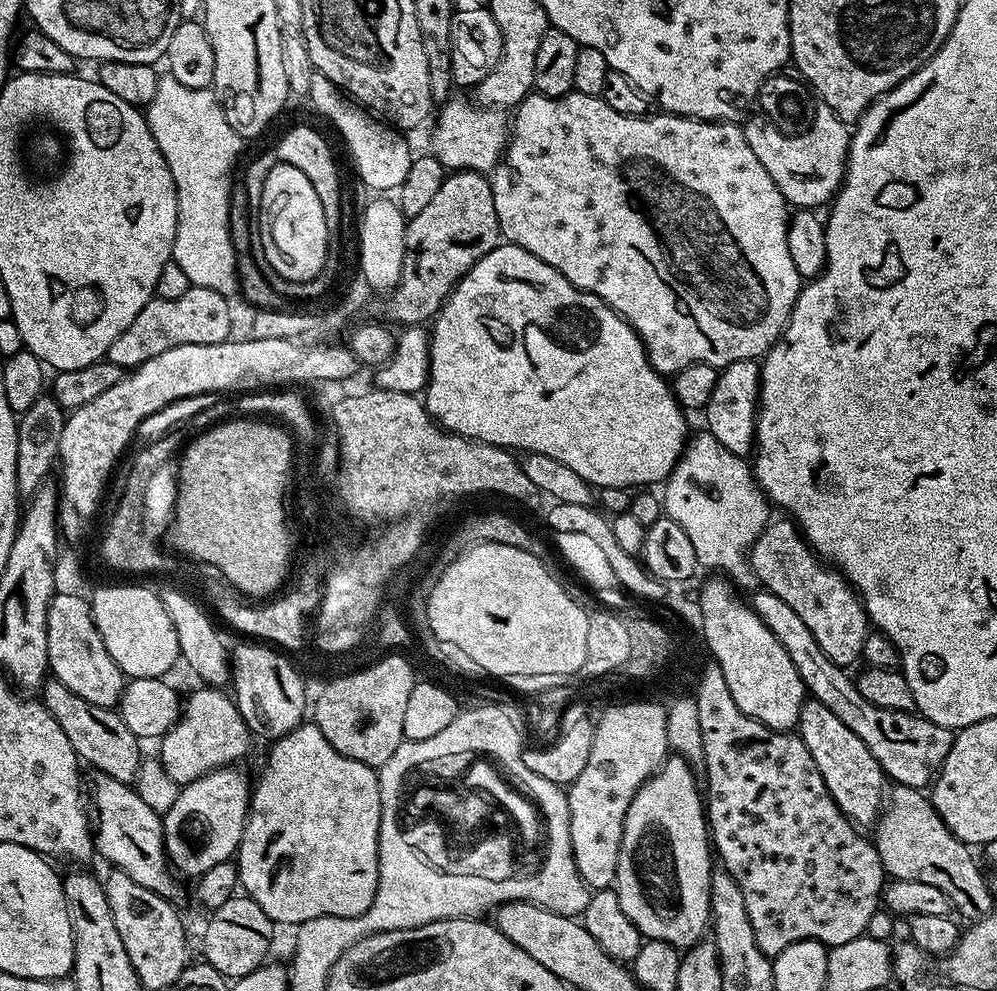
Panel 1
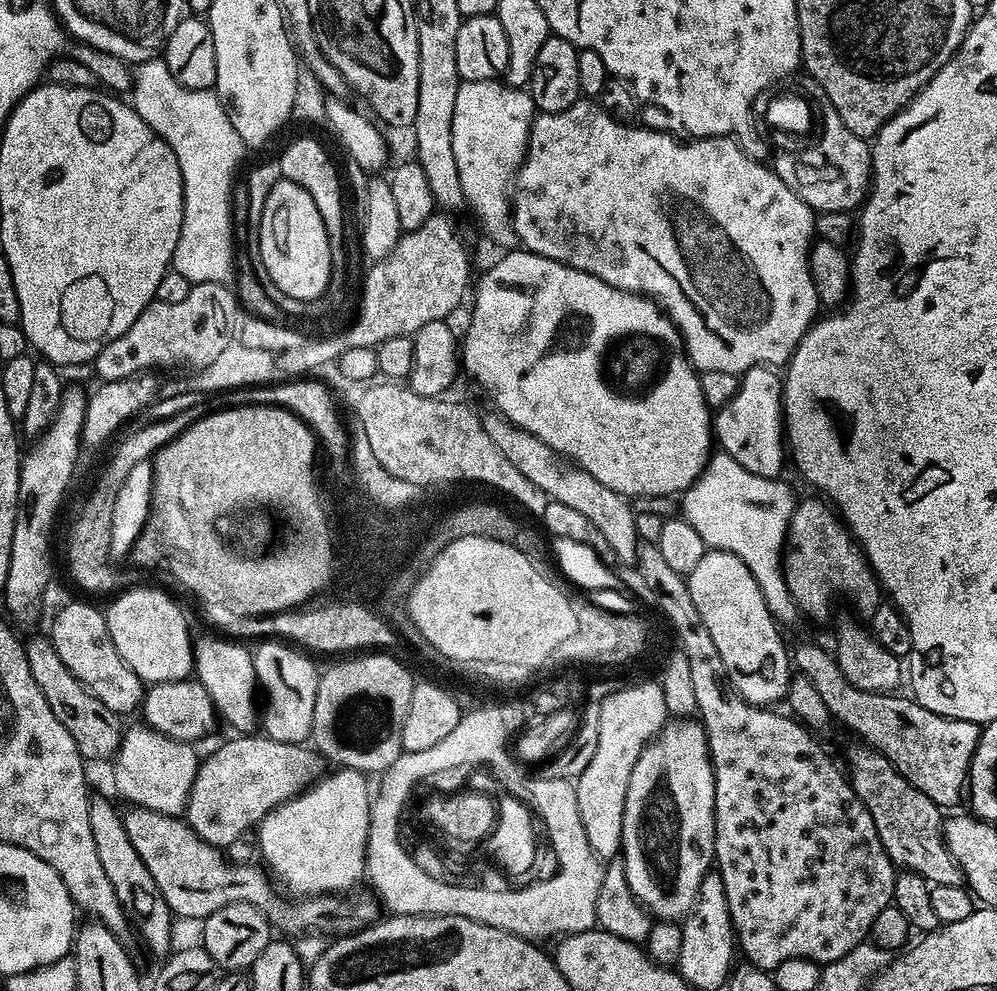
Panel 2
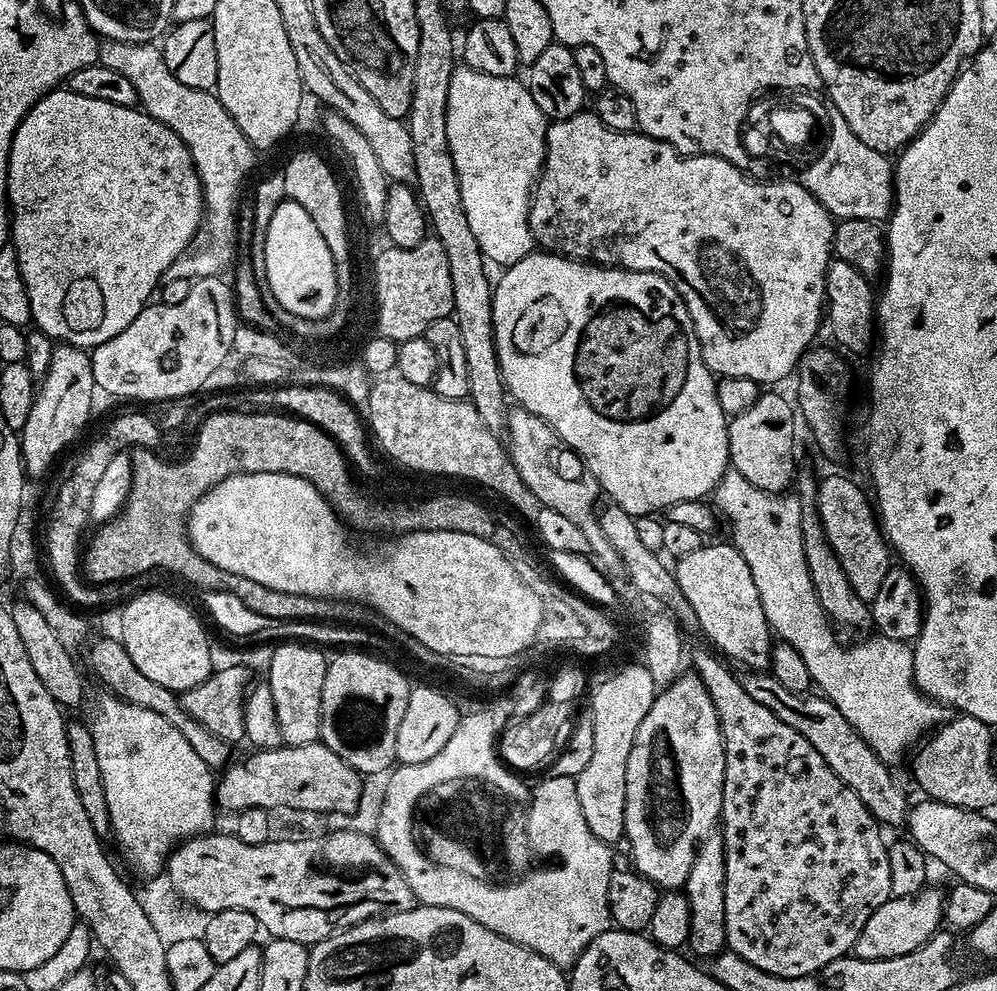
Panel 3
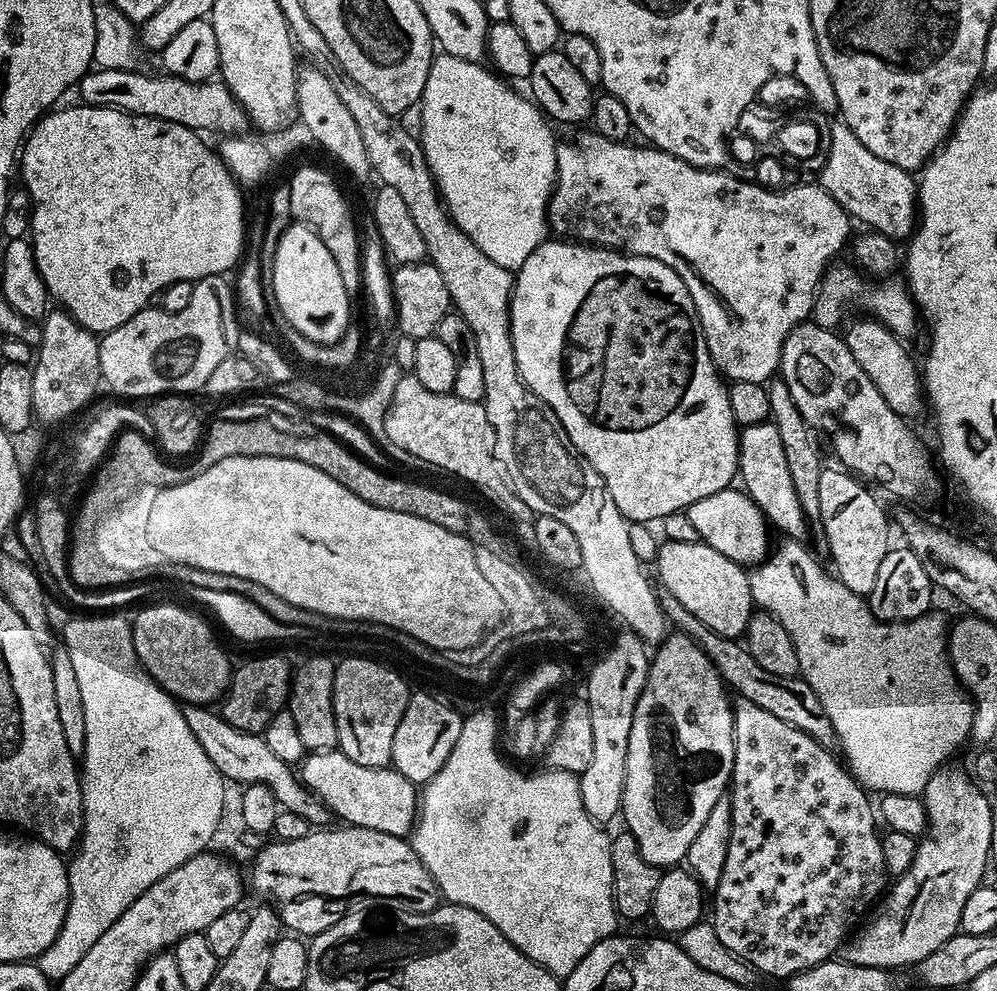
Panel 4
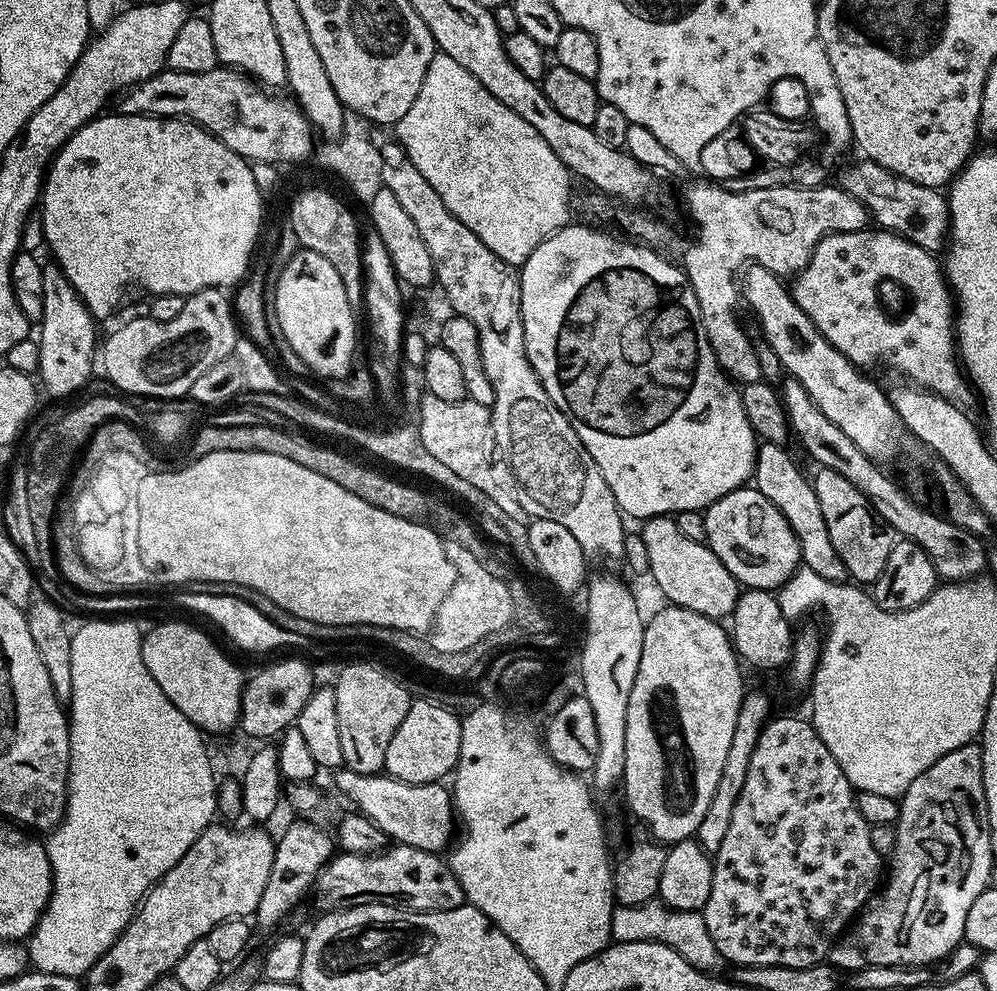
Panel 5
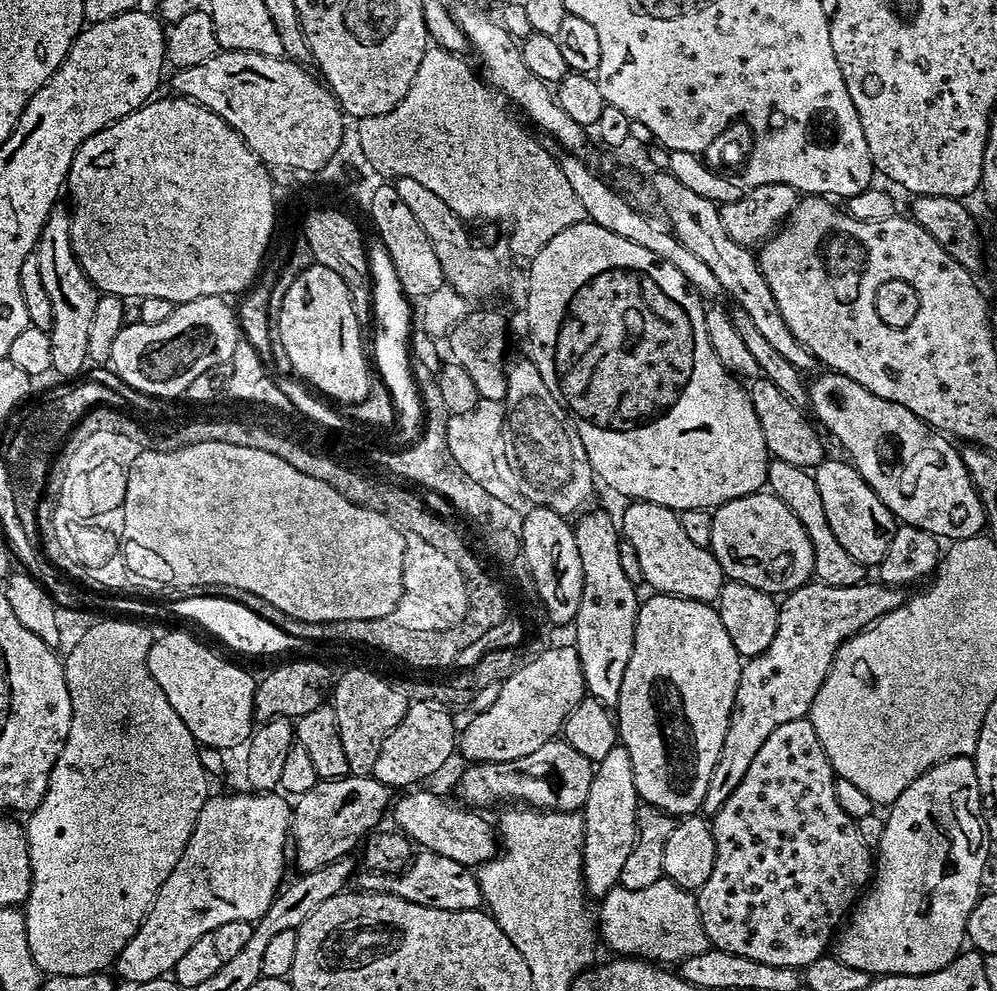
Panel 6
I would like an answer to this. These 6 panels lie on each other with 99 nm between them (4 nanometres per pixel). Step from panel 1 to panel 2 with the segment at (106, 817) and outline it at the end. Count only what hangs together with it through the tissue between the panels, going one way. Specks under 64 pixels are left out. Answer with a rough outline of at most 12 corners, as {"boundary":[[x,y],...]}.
{"boundary":[[135,806],[130,843],[173,917],[252,904],[295,934],[377,923],[371,895],[276,896],[180,816]]}

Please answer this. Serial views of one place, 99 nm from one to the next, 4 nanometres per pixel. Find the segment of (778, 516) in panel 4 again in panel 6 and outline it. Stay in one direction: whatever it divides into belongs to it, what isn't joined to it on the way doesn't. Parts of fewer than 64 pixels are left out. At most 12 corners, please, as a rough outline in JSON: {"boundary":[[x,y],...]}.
{"boundary":[[773,459],[767,487],[813,544],[813,573],[835,588],[865,583],[822,510],[809,469]]}

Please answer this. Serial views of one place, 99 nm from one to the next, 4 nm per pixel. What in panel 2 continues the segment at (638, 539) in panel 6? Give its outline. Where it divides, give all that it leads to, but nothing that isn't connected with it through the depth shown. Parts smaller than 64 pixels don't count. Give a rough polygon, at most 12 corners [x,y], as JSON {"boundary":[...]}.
{"boundary":[[705,550],[690,598],[747,704],[794,675],[778,621],[738,558]]}

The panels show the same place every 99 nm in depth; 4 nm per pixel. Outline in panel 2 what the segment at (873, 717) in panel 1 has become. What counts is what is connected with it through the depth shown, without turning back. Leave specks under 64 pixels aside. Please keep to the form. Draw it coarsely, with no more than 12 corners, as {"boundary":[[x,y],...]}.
{"boundary":[[820,644],[794,648],[829,717],[941,806],[962,800],[977,721],[858,690]]}

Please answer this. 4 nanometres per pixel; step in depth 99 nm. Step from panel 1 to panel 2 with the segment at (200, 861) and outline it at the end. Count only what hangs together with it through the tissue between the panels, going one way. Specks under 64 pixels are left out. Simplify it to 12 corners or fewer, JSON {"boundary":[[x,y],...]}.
{"boundary":[[236,734],[199,761],[186,809],[227,850],[326,768],[304,744]]}

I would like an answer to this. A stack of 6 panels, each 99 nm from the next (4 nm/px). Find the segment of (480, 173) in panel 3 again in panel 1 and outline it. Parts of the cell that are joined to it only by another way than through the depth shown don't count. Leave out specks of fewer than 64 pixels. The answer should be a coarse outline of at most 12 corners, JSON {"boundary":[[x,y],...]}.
{"boundary":[[467,95],[435,113],[434,154],[448,170],[491,173],[510,120]]}

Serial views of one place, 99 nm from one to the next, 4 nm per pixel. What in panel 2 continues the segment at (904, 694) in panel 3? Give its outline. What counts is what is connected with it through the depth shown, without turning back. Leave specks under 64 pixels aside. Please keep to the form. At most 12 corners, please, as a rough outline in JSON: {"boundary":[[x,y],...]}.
{"boundary":[[709,455],[682,493],[709,549],[746,562],[780,622],[798,616],[782,563],[798,500]]}

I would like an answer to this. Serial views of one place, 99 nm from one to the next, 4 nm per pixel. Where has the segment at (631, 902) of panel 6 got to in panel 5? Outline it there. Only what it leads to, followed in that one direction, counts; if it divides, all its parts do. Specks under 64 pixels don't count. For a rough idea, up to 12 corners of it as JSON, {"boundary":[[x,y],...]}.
{"boundary":[[616,906],[612,940],[670,946],[699,972],[722,964],[700,912]]}

